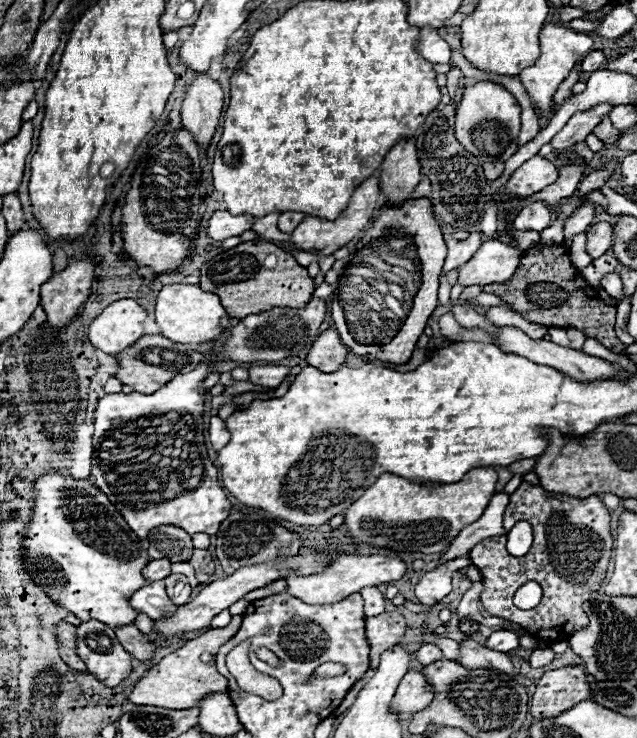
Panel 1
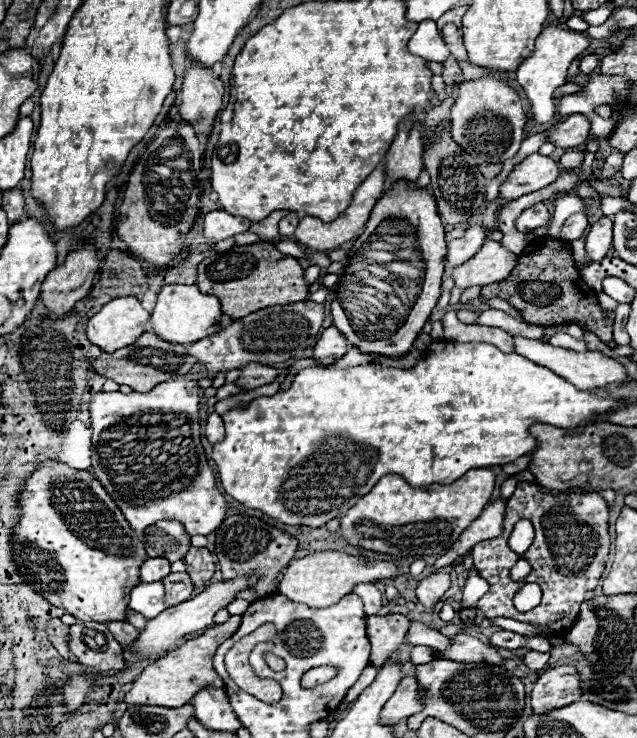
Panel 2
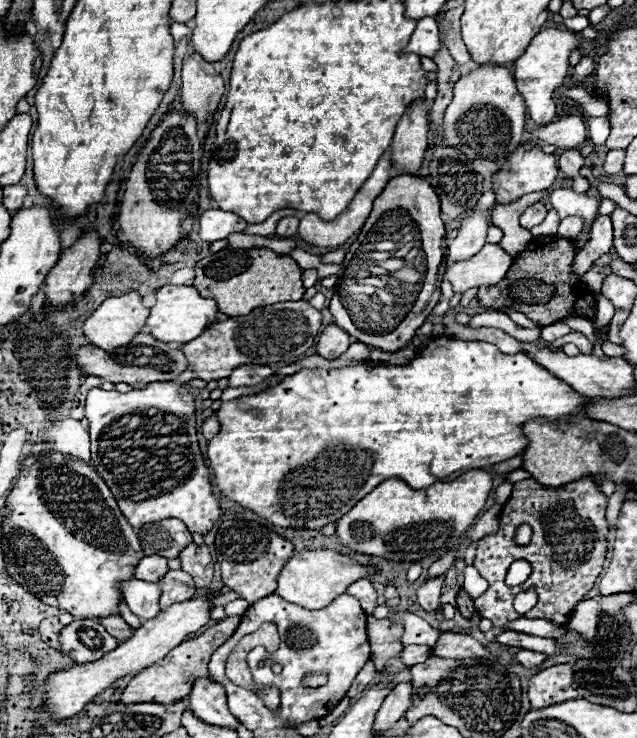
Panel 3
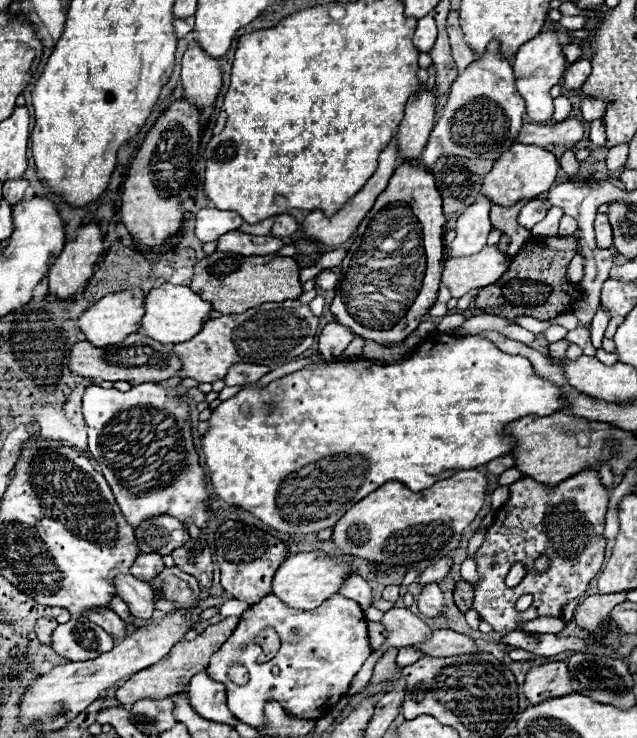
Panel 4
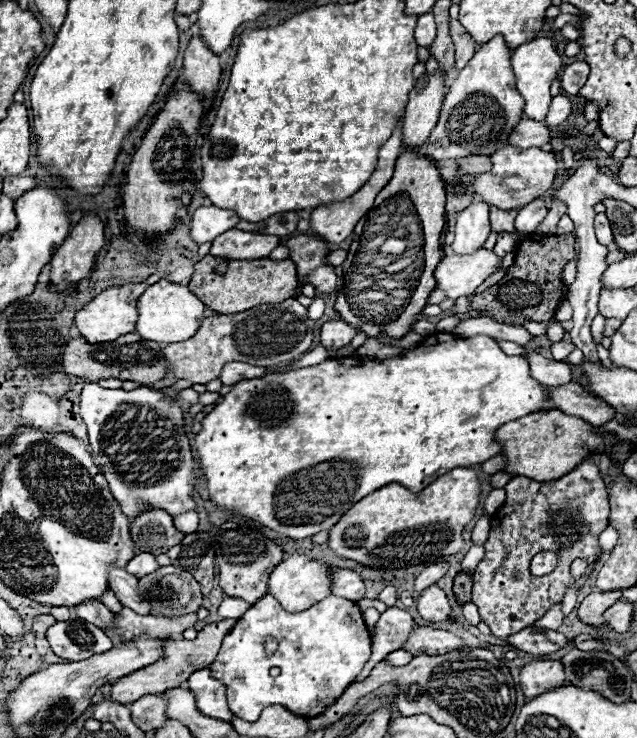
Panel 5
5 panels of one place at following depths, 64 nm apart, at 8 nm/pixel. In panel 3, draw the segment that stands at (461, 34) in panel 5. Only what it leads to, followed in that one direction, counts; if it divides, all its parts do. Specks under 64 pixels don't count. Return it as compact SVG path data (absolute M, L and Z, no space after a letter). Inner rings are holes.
M458 6L454 10L446 10L444 18L438 22L438 26L444 34L444 44L458 64L466 64L472 60L470 54L466 52L462 38L460 38L460 16L462 16L462 12L464 12L464 6Z

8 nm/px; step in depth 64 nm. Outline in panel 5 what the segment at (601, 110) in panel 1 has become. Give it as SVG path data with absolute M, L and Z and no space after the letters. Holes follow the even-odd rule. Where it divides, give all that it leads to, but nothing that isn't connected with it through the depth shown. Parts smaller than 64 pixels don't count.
M522 118L508 140L510 144L520 146L520 148L532 148L532 146L542 148L544 144L548 144L554 138L572 138L576 134L578 130L574 126L564 126L562 130L550 130L544 122Z

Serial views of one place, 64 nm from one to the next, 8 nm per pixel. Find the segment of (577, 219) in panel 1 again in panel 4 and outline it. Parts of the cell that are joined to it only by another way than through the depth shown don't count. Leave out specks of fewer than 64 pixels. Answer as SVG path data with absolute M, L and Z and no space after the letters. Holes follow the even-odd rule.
M562 216L558 236L574 236L576 230L578 230L578 222L572 216Z

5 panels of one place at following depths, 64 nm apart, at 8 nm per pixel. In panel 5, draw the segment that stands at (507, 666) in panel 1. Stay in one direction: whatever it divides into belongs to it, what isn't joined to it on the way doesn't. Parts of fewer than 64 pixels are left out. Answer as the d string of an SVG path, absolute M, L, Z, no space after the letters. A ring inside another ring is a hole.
M420 626L412 632L410 640L404 644L404 650L408 650L410 654L418 656L418 654L448 654L452 650L464 650L468 648L466 642L446 630L436 630L436 628L428 628L428 626Z

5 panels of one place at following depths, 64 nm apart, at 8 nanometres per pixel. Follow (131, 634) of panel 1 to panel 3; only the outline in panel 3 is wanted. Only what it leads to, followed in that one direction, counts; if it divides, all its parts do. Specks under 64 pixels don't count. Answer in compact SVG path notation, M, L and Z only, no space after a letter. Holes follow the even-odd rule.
M108 616L108 618L100 618L100 624L118 640L124 642L130 638L130 634L134 634L134 630L120 618L120 616Z

